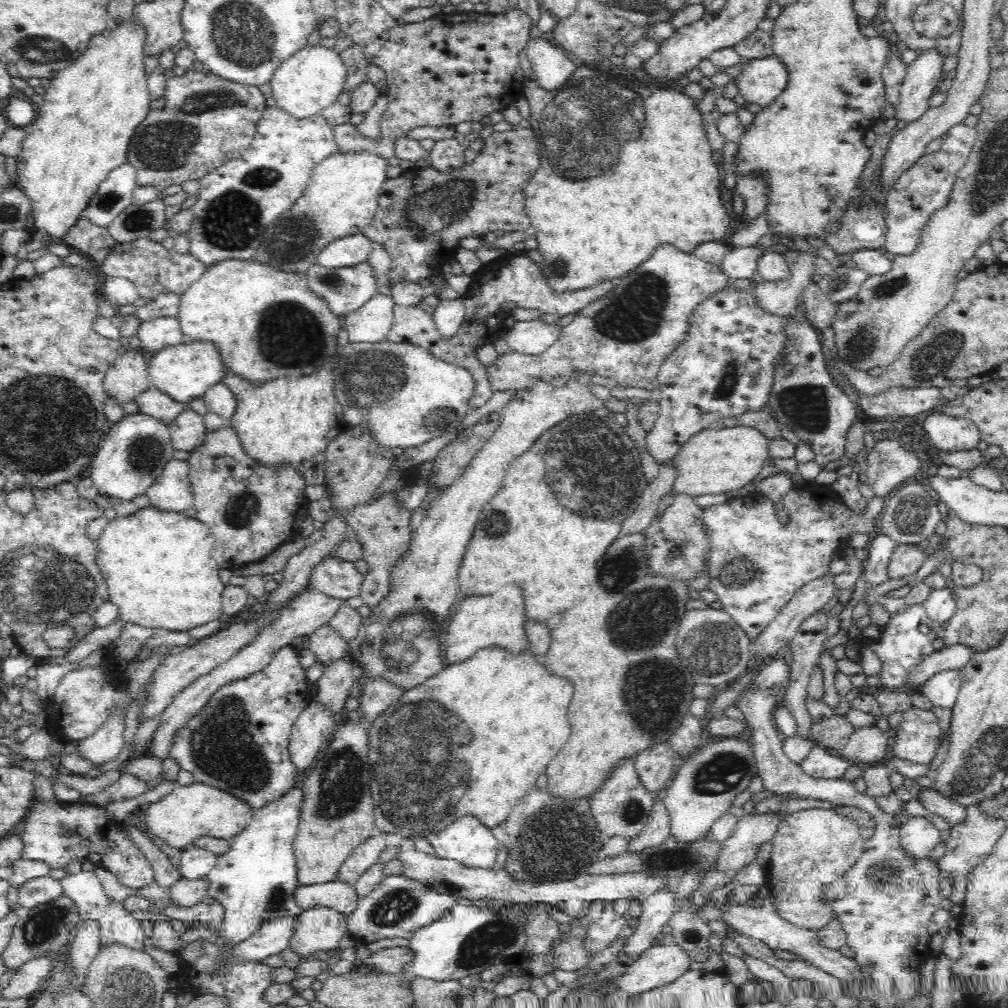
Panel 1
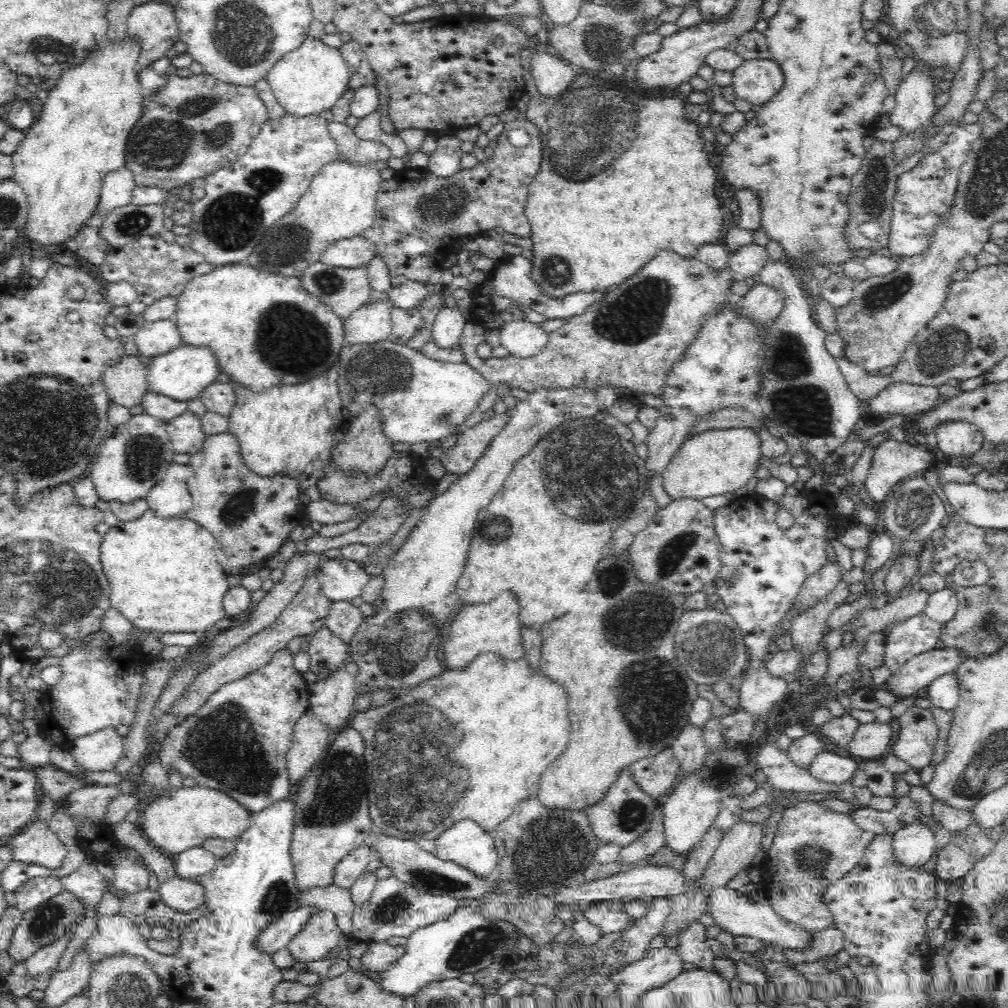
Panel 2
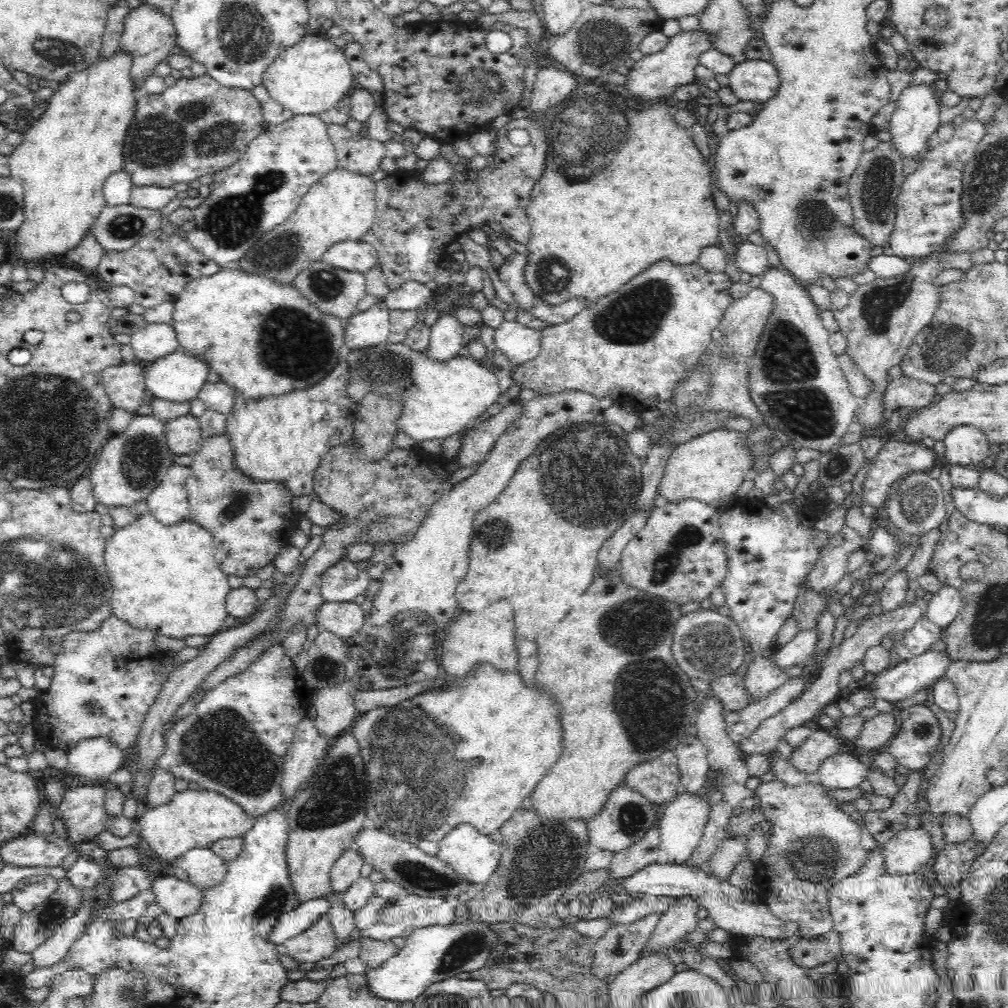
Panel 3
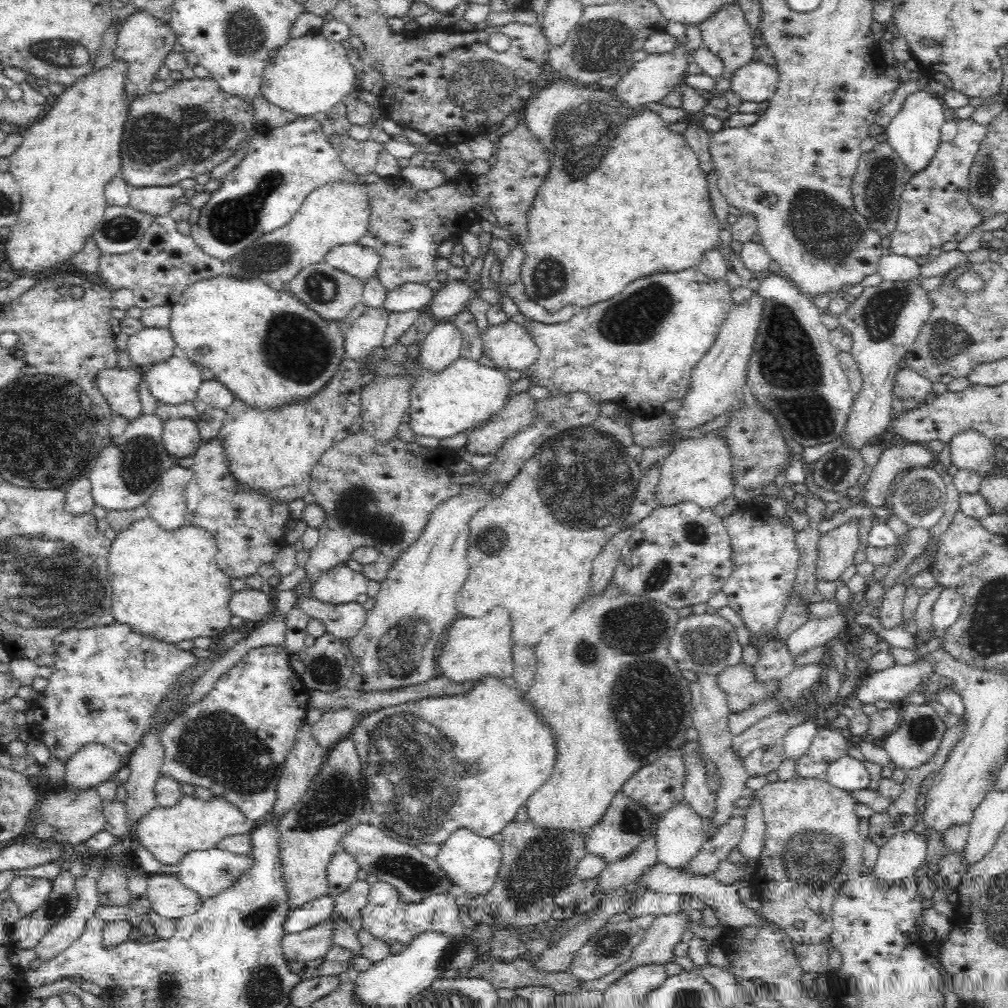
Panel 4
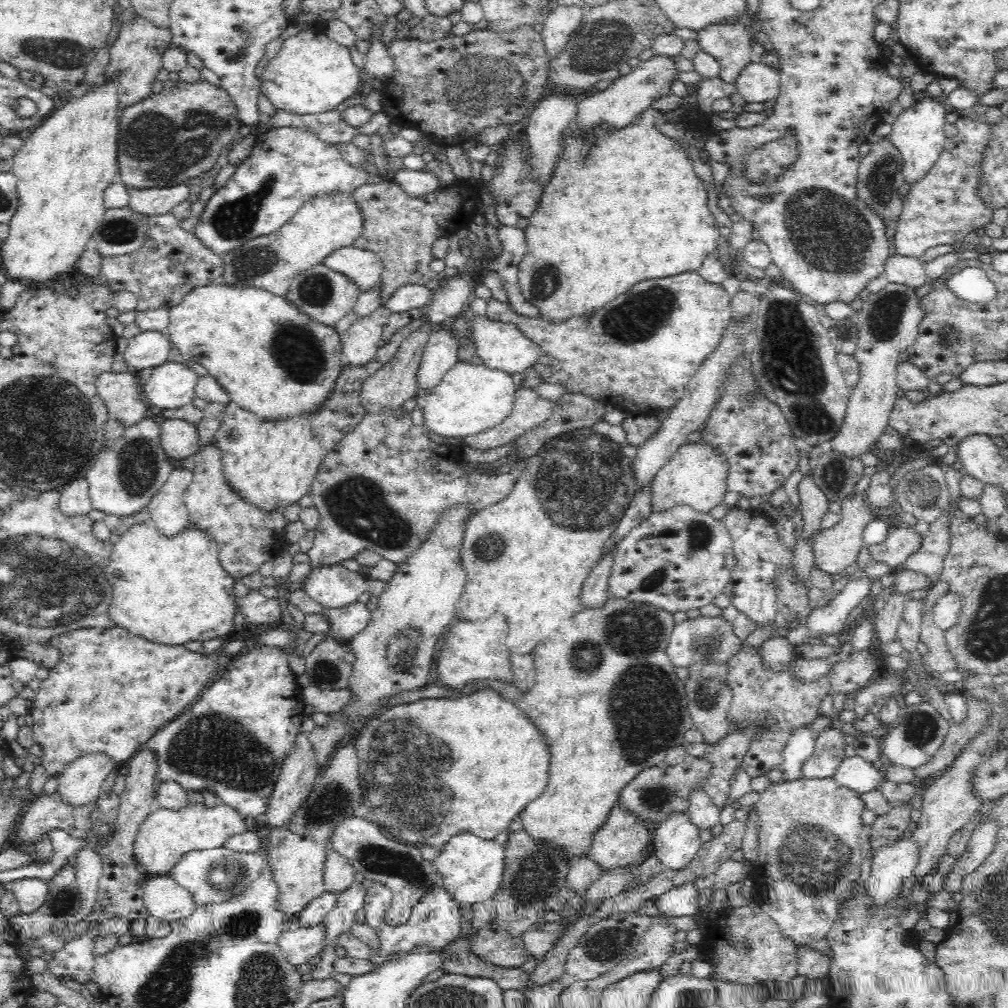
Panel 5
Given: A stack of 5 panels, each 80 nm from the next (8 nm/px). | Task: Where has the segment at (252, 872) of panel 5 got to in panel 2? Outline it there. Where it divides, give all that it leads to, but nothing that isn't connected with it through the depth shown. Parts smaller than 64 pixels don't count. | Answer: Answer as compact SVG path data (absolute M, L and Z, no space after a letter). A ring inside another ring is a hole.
M202 846L188 848L188 850L181 852L173 859L178 877L186 881L209 875L216 868L218 861L217 856L214 856L213 852L207 851Z

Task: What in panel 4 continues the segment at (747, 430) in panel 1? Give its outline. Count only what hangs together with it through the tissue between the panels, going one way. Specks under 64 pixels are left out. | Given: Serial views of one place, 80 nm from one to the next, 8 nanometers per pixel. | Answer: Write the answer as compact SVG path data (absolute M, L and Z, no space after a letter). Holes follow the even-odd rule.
M714 432L692 436L673 446L661 464L661 476L655 497L659 506L672 506L684 501L698 504L700 508L712 509L722 500L733 495L734 459L727 441Z

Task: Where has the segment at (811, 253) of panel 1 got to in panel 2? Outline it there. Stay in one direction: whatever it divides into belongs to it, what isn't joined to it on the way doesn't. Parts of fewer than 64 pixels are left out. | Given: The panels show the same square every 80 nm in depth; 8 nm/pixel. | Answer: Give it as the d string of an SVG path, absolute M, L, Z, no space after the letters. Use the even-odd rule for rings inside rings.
M758 283L735 302L739 310L753 322L770 324L770 320L774 320L783 309L784 300L778 292L764 283Z

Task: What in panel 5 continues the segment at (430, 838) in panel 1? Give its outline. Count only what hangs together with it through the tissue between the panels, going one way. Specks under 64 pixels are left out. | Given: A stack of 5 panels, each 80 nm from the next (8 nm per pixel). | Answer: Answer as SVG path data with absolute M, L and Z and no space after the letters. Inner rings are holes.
M470 832L454 834L433 860L435 869L444 880L446 893L458 904L467 902L474 905L492 899L502 883L503 850L504 847L495 839L486 840Z

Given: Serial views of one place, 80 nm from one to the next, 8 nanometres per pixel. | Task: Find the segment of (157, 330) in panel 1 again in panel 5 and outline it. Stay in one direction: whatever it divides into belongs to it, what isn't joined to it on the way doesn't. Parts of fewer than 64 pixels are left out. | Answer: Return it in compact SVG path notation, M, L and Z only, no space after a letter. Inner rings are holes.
M156 330L142 331L128 339L124 360L131 371L141 372L144 368L154 368L164 364L172 348L168 335Z

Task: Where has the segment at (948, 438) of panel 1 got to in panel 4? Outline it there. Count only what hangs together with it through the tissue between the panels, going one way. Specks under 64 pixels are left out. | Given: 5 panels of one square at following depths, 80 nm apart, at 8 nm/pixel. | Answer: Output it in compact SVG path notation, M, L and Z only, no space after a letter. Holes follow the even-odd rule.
M971 429L955 435L950 442L952 465L978 472L982 478L1002 474L1000 463L994 458L995 453L995 446Z

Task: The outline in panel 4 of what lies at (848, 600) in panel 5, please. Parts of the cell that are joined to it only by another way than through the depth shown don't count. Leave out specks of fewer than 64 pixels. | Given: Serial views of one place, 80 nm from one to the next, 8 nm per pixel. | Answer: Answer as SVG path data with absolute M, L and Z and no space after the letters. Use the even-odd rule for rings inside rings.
M839 612L827 619L810 617L795 633L784 640L792 661L803 652L818 646L828 646L831 640L843 634L845 626L845 617Z

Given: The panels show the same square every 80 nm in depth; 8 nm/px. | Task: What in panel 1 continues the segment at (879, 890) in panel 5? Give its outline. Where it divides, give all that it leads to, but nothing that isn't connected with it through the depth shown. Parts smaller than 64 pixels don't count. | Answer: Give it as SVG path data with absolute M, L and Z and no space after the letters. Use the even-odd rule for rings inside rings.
M908 817L901 824L901 847L912 858L930 856L932 848L941 841L939 832L926 817Z

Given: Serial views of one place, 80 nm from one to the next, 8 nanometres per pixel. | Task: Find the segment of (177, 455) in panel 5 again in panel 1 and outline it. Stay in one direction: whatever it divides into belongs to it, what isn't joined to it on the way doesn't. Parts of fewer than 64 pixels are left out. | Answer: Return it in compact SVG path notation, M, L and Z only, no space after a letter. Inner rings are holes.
M186 408L176 416L170 424L167 424L171 435L171 444L175 450L183 450L192 453L205 442L207 429L204 418Z

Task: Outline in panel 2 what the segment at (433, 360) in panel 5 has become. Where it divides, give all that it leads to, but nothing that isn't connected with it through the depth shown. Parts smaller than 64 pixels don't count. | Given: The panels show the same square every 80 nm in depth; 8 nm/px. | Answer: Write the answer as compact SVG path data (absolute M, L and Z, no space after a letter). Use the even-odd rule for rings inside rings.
M457 306L442 307L436 314L433 322L433 341L446 350L456 346L460 340L467 317Z

